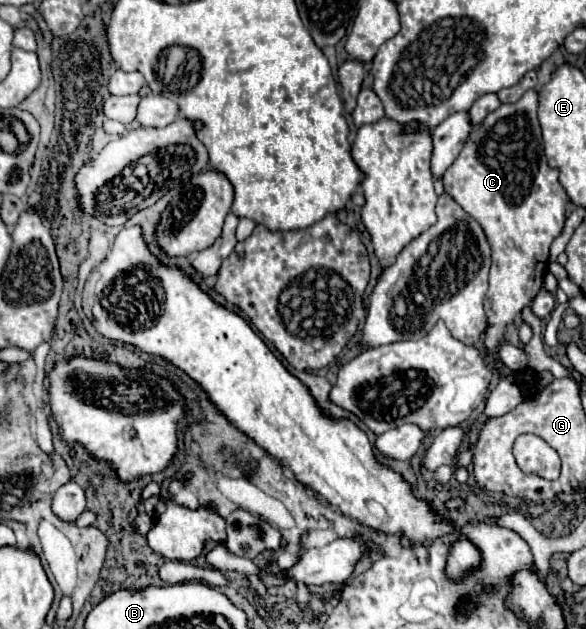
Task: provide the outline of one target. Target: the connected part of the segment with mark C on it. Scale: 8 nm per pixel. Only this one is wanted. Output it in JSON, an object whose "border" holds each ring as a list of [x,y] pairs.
{"border":[[[527,90],[519,102],[501,104],[479,126],[473,126],[461,154],[443,174],[445,192],[483,226],[493,250],[489,290],[485,294],[489,324],[483,344],[487,354],[499,352],[505,342],[505,328],[541,290],[547,274],[549,246],[565,224],[565,204],[569,198],[557,180],[559,170],[547,164],[537,108],[537,90]]]}

